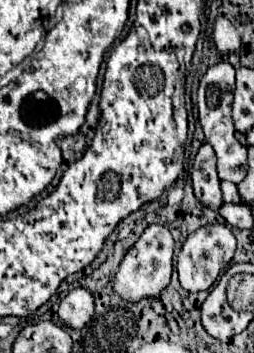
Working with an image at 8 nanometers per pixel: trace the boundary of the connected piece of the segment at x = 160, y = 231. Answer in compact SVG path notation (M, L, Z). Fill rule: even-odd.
M149 225L139 237L139 241L127 251L127 255L119 263L119 269L113 281L115 293L129 303L137 303L149 297L159 297L159 293L169 285L169 273L173 271L173 263L171 263L173 249L175 249L175 241L169 229L161 225Z

